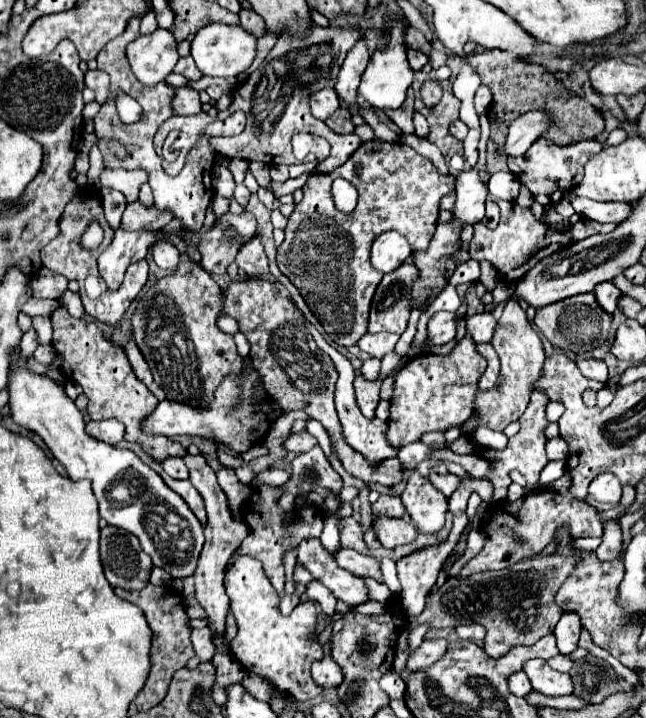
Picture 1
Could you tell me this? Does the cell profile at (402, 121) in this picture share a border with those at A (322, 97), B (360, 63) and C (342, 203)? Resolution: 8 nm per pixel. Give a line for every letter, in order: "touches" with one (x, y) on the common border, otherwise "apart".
A: apart
B: apart
C: apart

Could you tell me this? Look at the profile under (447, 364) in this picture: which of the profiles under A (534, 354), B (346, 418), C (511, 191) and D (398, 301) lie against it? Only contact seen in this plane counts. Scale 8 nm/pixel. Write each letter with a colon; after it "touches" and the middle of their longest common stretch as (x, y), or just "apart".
A: touches (472, 408)
B: touches (387, 439)
C: apart
D: apart

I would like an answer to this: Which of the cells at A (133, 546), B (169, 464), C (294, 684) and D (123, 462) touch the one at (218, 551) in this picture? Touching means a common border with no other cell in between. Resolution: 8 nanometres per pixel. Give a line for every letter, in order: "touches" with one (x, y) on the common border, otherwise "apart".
A: apart
B: touches (187, 467)
C: touches (223, 582)
D: touches (201, 550)

